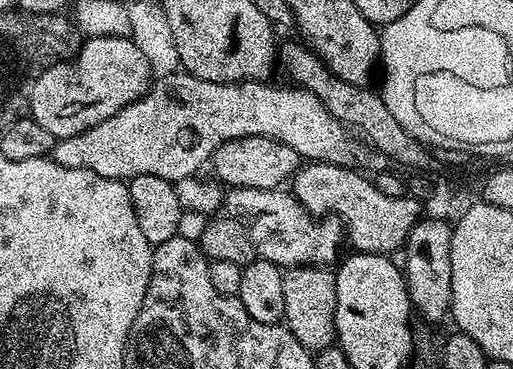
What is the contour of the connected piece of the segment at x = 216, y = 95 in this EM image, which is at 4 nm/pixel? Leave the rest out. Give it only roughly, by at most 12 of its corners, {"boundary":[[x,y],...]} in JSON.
{"boundary":[[184,70],[51,159],[122,182],[197,176],[262,136],[365,170],[370,145],[296,86]]}

